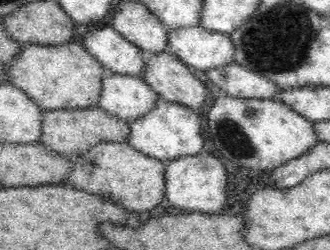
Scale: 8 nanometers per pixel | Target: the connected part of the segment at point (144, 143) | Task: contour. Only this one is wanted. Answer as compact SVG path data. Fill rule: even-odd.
M160 100L154 109L130 123L129 144L139 152L169 163L182 157L196 157L204 147L200 117L188 106Z

